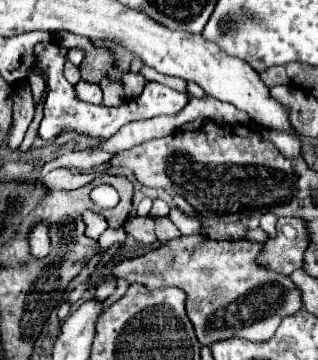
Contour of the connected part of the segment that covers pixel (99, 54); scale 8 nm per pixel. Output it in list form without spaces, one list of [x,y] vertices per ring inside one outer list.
[[[57,32],[57,42],[61,42],[63,46],[81,48],[85,52],[85,60],[79,66],[83,80],[89,80],[89,82],[95,80],[95,74],[89,72],[89,70],[97,70],[97,82],[101,82],[115,68],[115,56],[113,56],[113,52],[107,50],[107,48],[95,46],[85,36],[77,36],[77,34],[69,34],[69,32]]]

